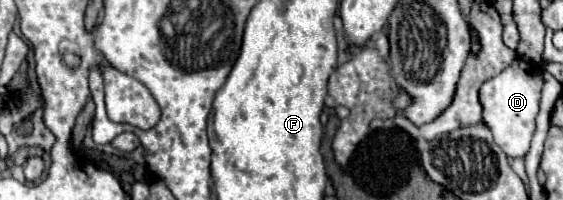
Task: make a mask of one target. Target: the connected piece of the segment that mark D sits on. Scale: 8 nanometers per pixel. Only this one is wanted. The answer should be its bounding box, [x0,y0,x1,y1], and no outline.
[480,57,542,157]

